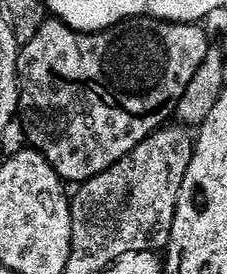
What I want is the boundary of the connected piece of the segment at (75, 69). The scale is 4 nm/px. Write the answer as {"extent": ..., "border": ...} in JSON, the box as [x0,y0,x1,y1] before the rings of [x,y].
{"extent":[17,18,211,186],"border":[[[138,18],[124,20],[116,28],[108,28],[106,32],[76,32],[75,29],[66,26],[62,20],[46,19],[43,30],[39,30],[39,34],[35,34],[35,38],[31,38],[31,42],[23,45],[17,54],[17,83],[21,90],[21,97],[17,103],[19,124],[21,120],[21,128],[25,131],[26,138],[33,143],[30,145],[41,153],[41,157],[56,170],[62,181],[70,185],[73,183],[73,186],[80,186],[86,180],[106,172],[115,162],[131,154],[135,146],[142,144],[151,133],[168,125],[174,119],[178,102],[183,98],[187,86],[191,86],[191,78],[195,78],[195,70],[203,66],[203,58],[207,58],[211,47],[211,41],[205,37],[205,32],[201,28],[204,27],[197,24],[170,24],[168,20]]]}

